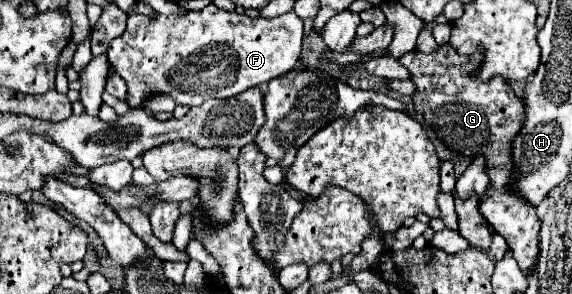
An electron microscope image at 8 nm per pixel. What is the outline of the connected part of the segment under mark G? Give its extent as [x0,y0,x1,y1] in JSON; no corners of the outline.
[399,44,541,274]

